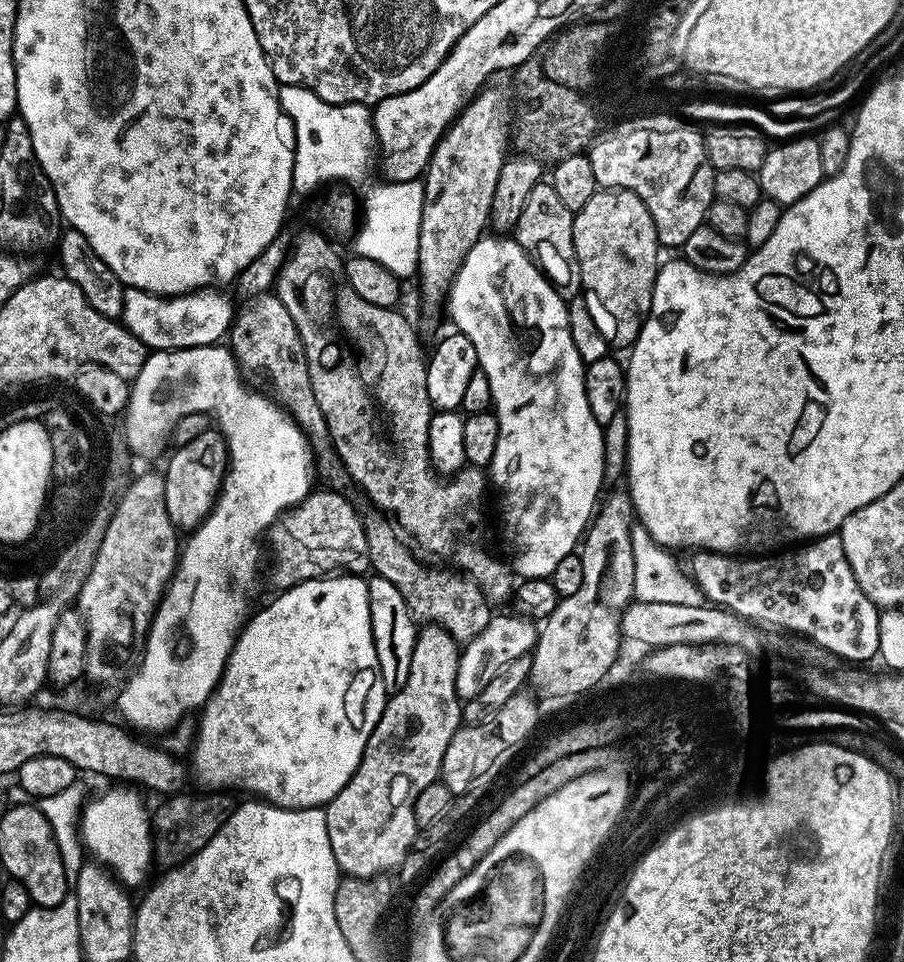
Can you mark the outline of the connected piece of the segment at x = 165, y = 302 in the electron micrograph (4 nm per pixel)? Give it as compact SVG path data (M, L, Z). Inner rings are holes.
M209 286L207 288L200 288L197 292L183 292L180 296L155 296L152 292L143 292L141 288L129 288L125 287L123 289L123 300L121 302L121 312L119 315L119 319L122 321L125 328L128 329L129 332L133 332L136 337L144 344L145 349L155 350L157 352L173 352L174 350L178 350L179 348L201 348L202 346L206 346L207 344L214 344L224 339L229 335L232 321L234 319L234 304L232 308L232 300L227 296L224 292L219 292L219 287Z

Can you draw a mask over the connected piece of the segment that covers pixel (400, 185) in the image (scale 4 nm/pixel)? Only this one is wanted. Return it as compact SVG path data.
M393 180L379 182L368 193L362 196L362 219L355 229L355 255L362 258L374 258L386 270L395 276L407 278L417 271L418 234L422 226L422 210L424 209L424 181Z

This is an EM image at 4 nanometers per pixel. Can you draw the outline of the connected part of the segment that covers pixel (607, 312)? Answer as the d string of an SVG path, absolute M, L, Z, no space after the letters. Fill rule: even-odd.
M605 188L597 190L594 198L590 198L590 202L582 206L582 210L575 212L572 221L574 250L578 254L580 286L586 310L590 310L590 318L594 318L602 338L606 338L609 345L631 346L635 344L644 325L644 319L648 316L652 305L656 269L662 263L662 249L658 242L654 218L650 218L650 210L646 210L638 194L625 188Z

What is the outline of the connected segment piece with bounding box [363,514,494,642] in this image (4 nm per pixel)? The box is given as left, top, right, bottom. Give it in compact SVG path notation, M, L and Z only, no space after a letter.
M380 514L372 515L376 516L363 517L371 571L386 578L386 582L394 582L394 586L398 586L398 594L402 594L413 617L420 622L439 624L458 642L470 641L484 630L494 612L488 609L491 608L490 602L476 581L456 570L447 572L444 568L427 568L423 559L416 560L417 553L401 539L391 519Z

